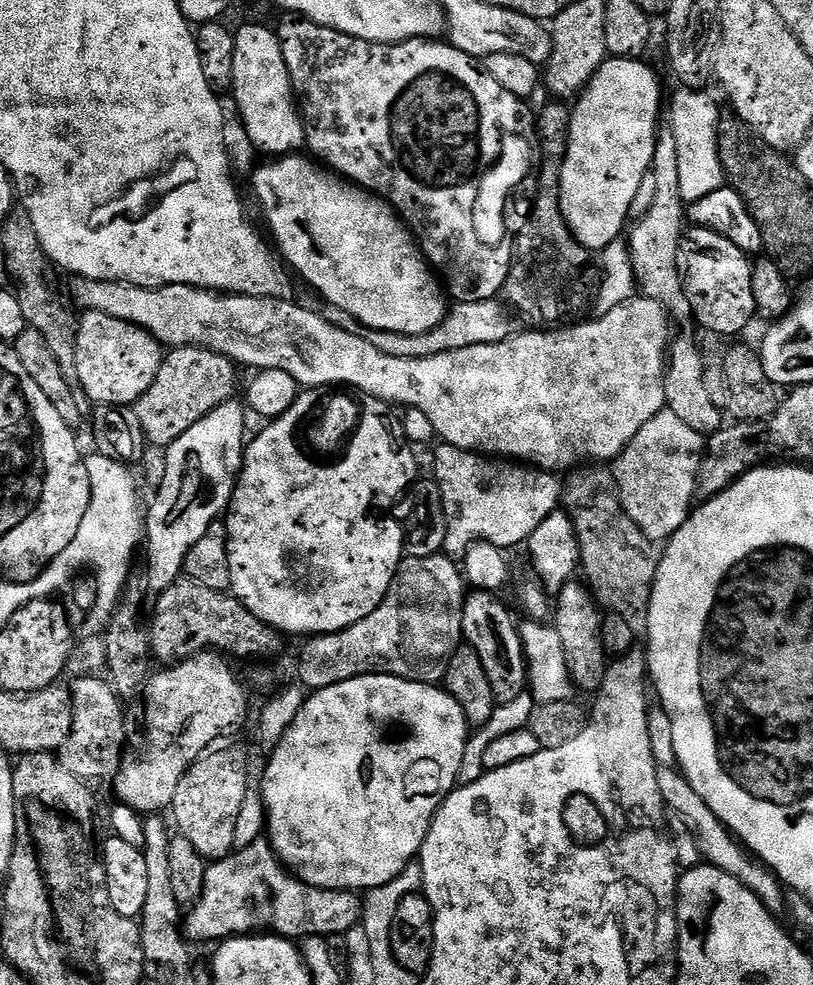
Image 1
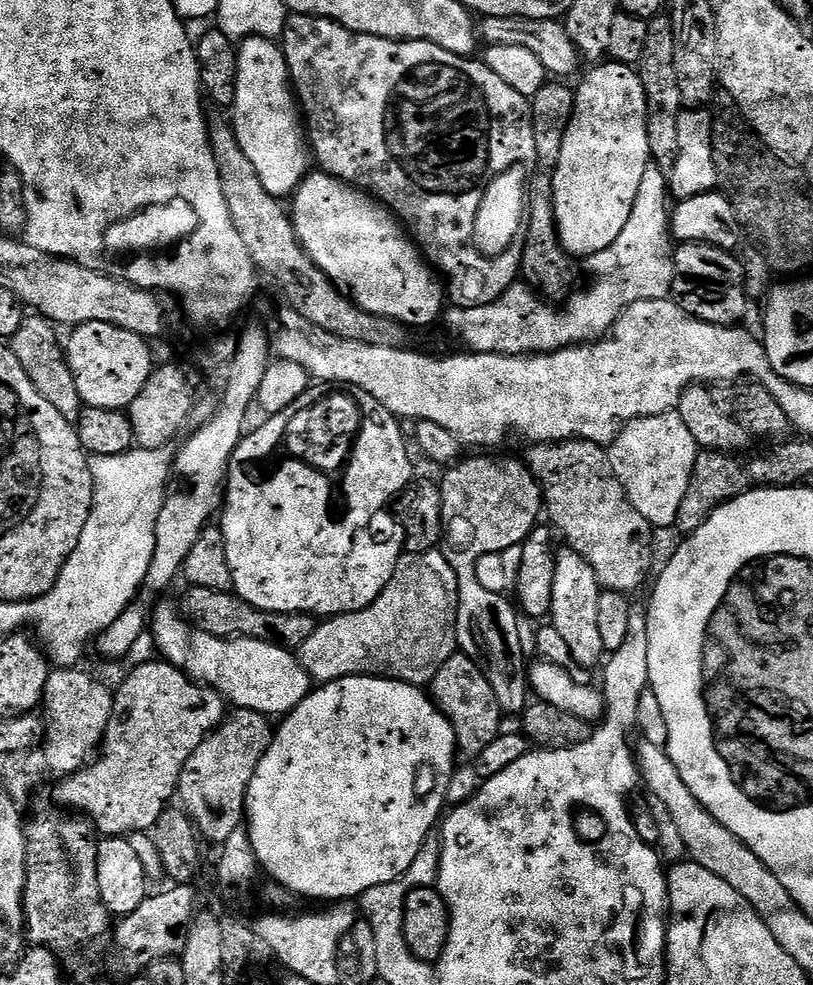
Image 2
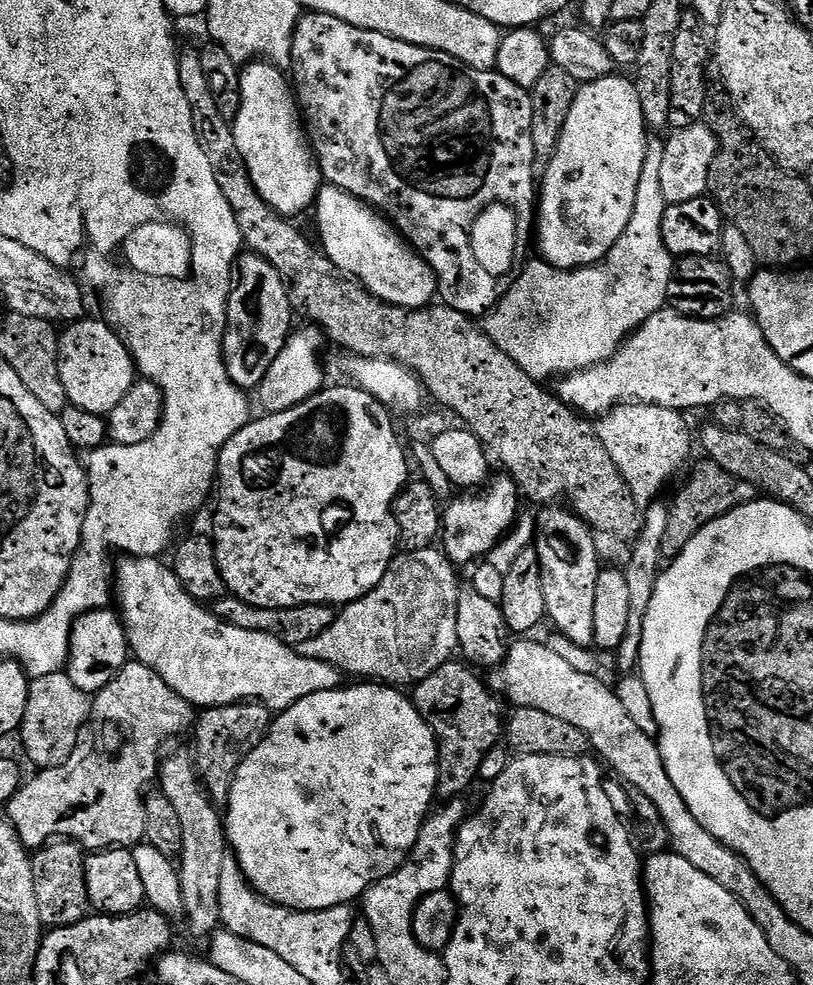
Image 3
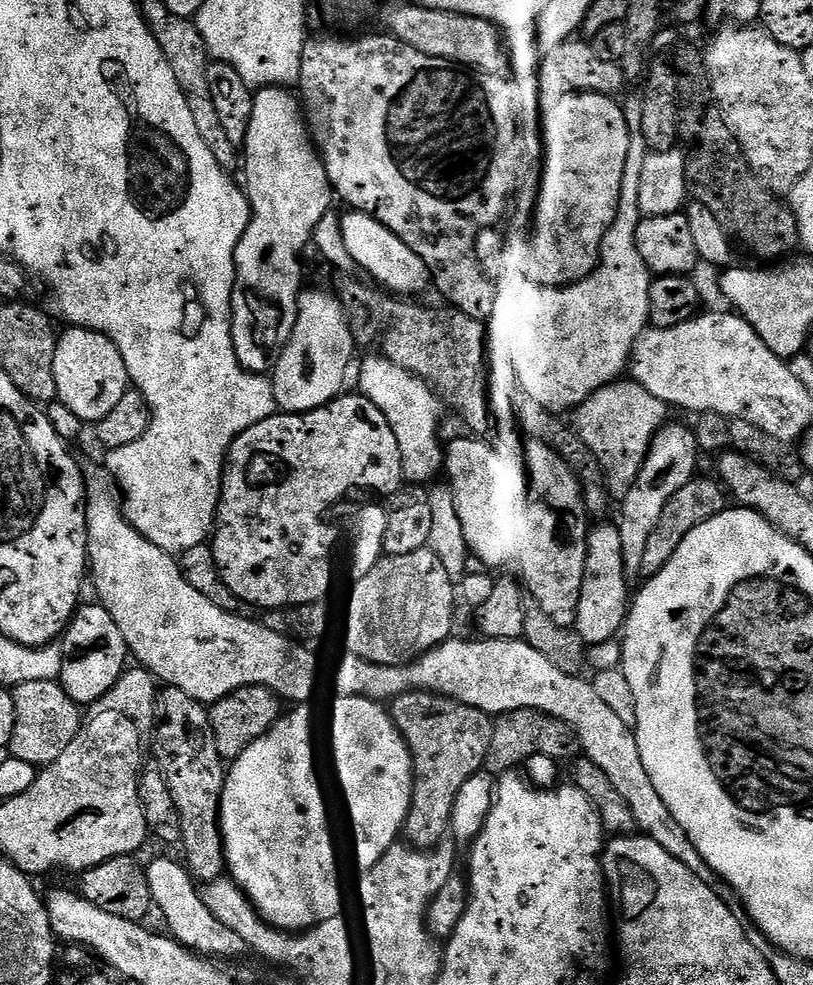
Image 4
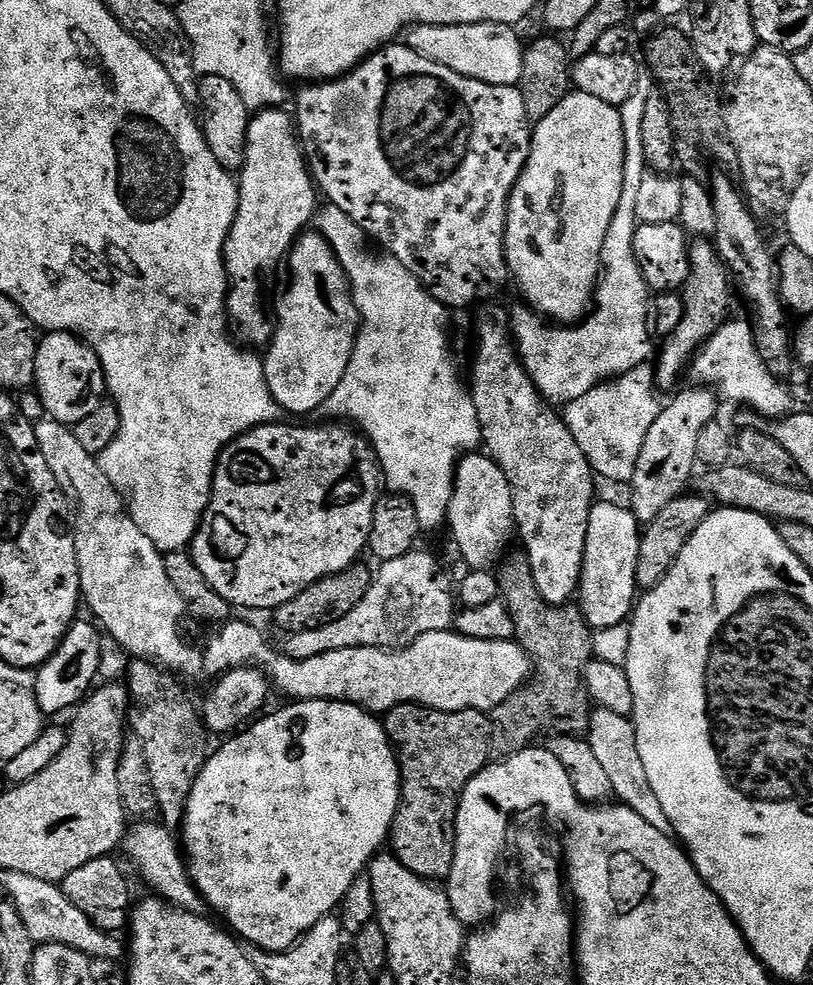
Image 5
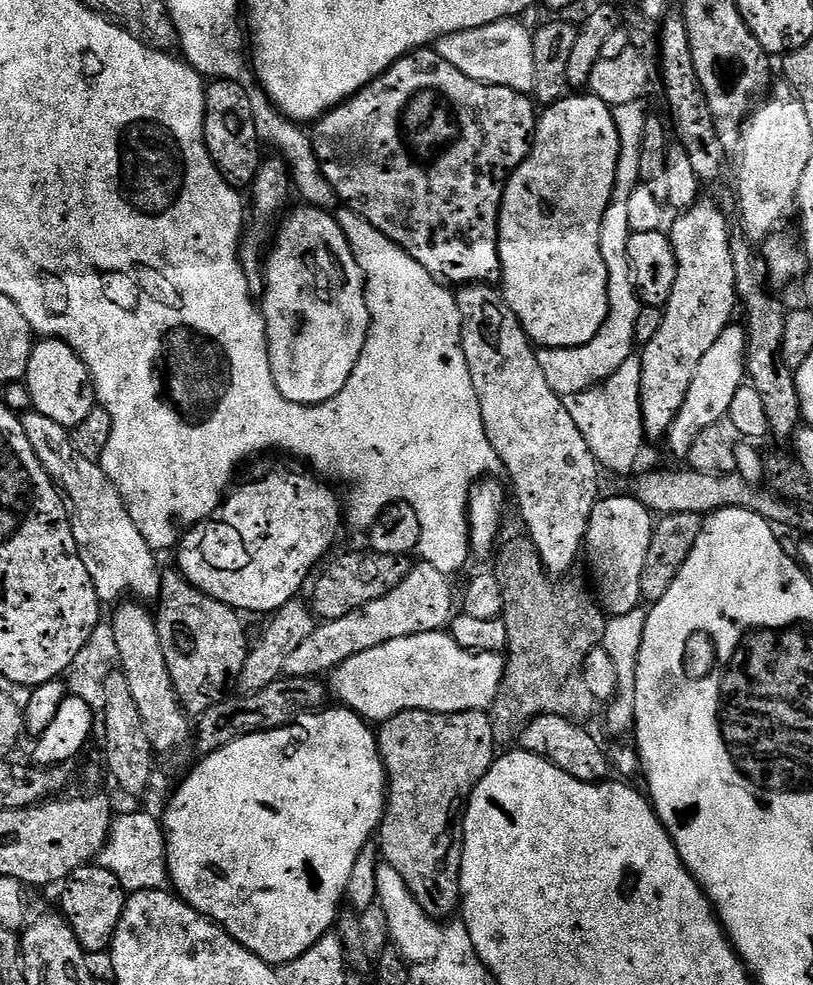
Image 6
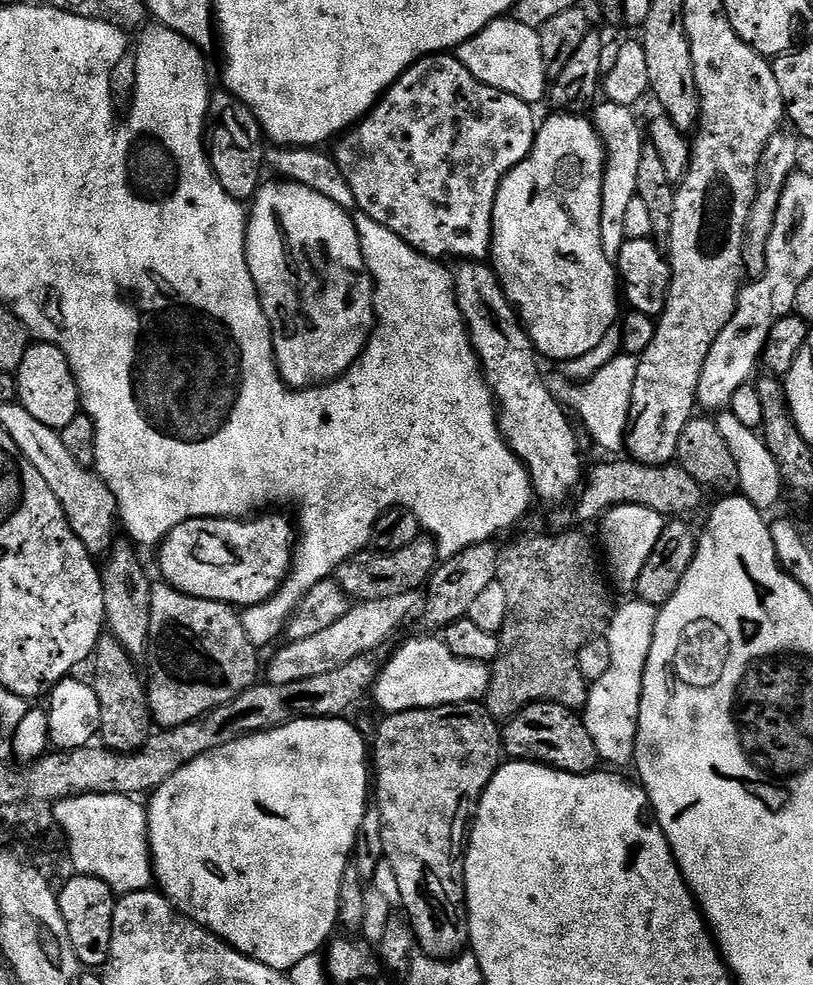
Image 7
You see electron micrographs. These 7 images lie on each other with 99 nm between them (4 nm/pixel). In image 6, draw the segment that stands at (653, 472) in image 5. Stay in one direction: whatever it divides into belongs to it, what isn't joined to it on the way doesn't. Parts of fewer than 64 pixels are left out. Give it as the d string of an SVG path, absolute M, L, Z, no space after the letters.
M733 322L729 324L726 330L722 330L722 334L718 334L714 346L710 346L710 351L702 358L698 371L694 373L694 382L690 382L690 390L686 390L686 402L682 402L682 410L678 410L666 437L666 445L668 444L669 450L674 455L680 456L680 458L687 457L690 446L694 446L694 438L698 438L698 434L702 434L702 430L717 427L727 417L730 402L734 402L734 394L738 394L740 387L746 383L744 355L747 345L748 333L743 323Z

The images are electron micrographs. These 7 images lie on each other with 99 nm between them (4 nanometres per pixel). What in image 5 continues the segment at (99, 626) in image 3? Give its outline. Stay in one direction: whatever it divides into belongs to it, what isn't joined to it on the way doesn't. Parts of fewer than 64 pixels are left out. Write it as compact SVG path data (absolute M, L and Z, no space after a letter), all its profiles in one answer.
M73 624L60 648L35 673L34 691L45 717L52 718L67 708L75 709L93 691L100 663L104 660L104 644L100 641L101 629L92 624Z

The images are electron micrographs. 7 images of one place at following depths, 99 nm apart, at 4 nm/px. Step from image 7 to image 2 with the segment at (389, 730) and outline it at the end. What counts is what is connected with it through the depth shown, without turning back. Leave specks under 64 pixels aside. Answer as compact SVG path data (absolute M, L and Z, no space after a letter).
M451 656L442 666L442 670L434 674L430 695L436 709L450 722L456 735L456 751L463 759L465 756L472 760L475 756L482 755L495 742L496 735L500 732L500 720L502 721L498 698L494 698L490 682L486 682L482 670L469 656Z

